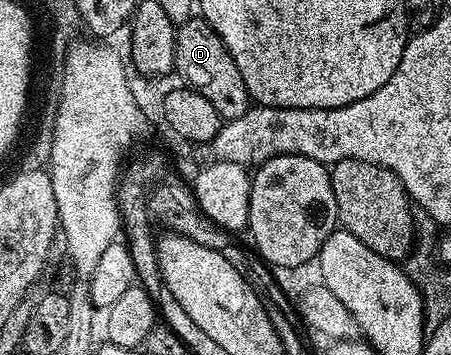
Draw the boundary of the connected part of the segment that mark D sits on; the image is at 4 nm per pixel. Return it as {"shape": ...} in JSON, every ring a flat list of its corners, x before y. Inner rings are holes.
{"shape":[[201,17,178,24,175,32,175,71,186,86,201,93,205,101,213,104,220,120,245,117,253,105,251,94,245,89,245,81,241,81,241,69,237,69,237,61,233,61,225,41,221,41,218,33]]}

